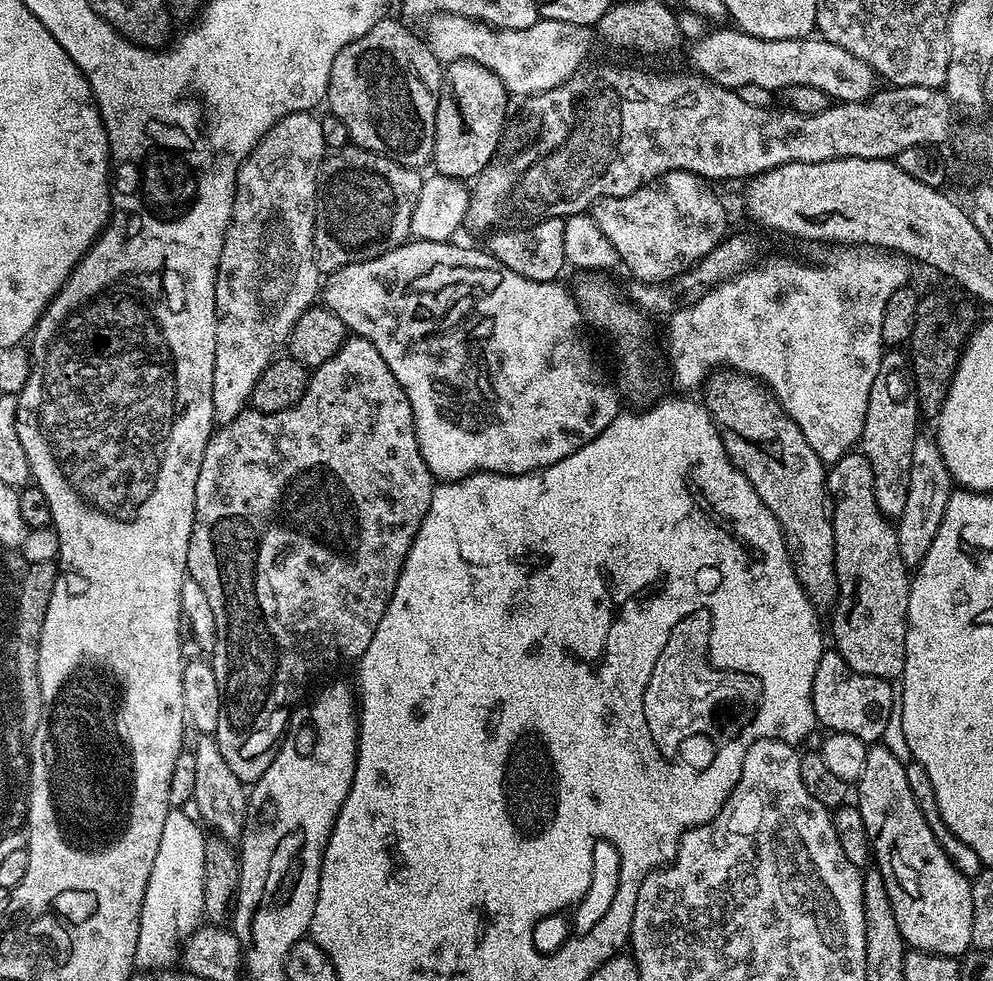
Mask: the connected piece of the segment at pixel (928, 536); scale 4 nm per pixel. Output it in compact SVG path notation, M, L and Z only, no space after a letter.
M924 434L917 435L910 466L910 494L895 525L898 550L905 564L919 566L926 558L926 550L930 550L930 542L934 542L938 526L942 526L942 514L946 514L946 502L950 502L953 491L952 475L942 460L942 450L936 445L935 439L928 437L927 440Z

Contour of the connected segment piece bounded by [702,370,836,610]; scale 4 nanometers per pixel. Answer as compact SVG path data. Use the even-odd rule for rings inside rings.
M716 370L703 385L703 392L703 403L720 429L726 454L754 486L758 498L780 523L785 541L794 549L796 576L805 594L818 610L831 609L836 602L836 559L824 461L814 454L802 430L757 377Z

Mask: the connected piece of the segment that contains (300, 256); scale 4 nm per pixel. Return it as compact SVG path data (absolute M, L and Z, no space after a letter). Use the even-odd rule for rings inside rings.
M295 112L286 114L286 118L279 120L269 132L254 146L251 154L244 159L236 175L236 193L232 203L232 217L222 242L222 254L218 258L216 267L216 285L214 286L214 302L216 303L216 345L214 346L214 390L213 396L244 396L251 397L258 378L277 359L282 345L292 332L292 327L302 318L305 310L317 303L322 292L322 273L316 265L316 251L314 250L314 230L316 229L316 184L320 181L320 167L326 159L326 149L322 142L321 117L312 112Z

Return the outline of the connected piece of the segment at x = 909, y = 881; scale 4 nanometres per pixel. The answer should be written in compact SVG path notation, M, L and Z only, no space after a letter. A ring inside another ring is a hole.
M883 742L873 743L866 754L866 767L862 769L862 778L854 785L854 800L862 814L862 822L866 822L866 834L872 843L874 860L886 882L886 894L890 894L890 906L894 906L894 918L898 921L898 930L905 945L918 952L933 952L939 956L960 958L972 948L972 885L969 877L964 877L952 865L952 860L944 853L935 830L928 825L928 820L912 793L912 784L908 781L906 769L906 764L899 761Z

